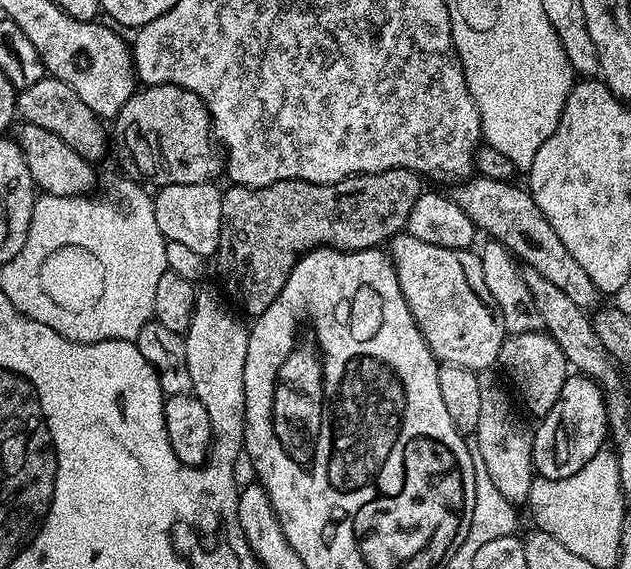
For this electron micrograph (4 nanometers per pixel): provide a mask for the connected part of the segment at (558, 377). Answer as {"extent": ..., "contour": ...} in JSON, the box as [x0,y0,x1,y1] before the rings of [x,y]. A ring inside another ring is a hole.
{"extent":[498,329,569,417],"contour":[[[539,329],[508,335],[501,345],[498,366],[503,375],[505,373],[511,378],[516,393],[523,398],[524,405],[535,417],[547,415],[549,409],[557,405],[557,397],[561,397],[561,385],[565,385],[569,374],[567,358],[565,353],[561,353],[557,341]]]}

